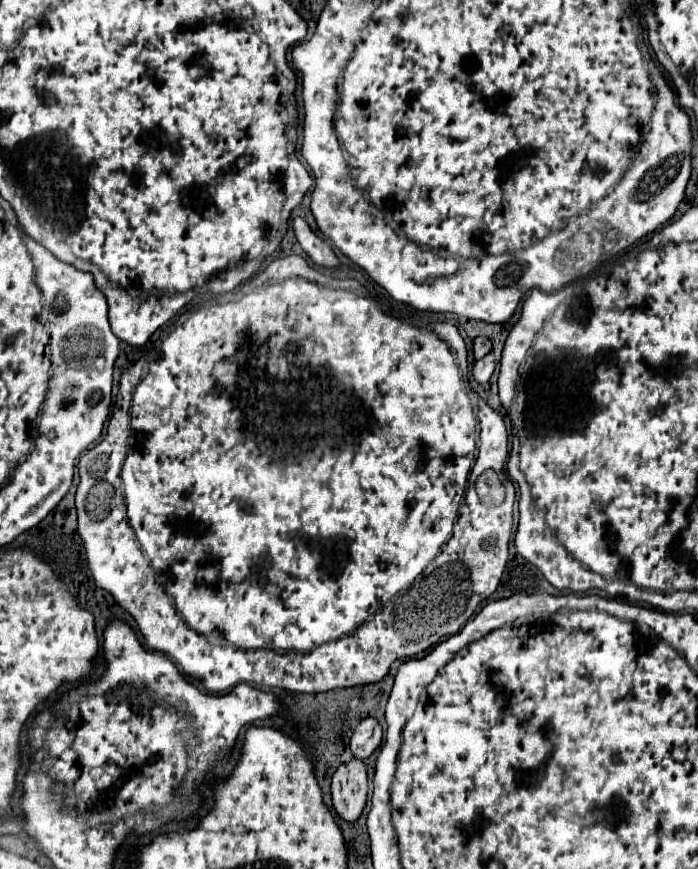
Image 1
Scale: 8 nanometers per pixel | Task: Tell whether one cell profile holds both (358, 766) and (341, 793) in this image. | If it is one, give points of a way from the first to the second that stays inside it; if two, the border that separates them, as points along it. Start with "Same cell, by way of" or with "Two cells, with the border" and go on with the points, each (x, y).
Same cell, by way of (348, 787)

